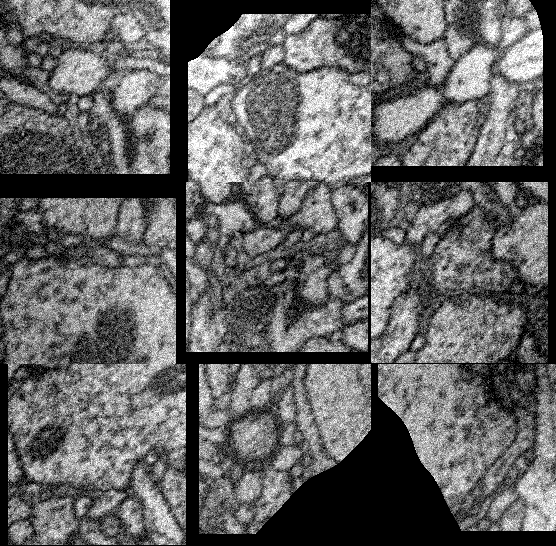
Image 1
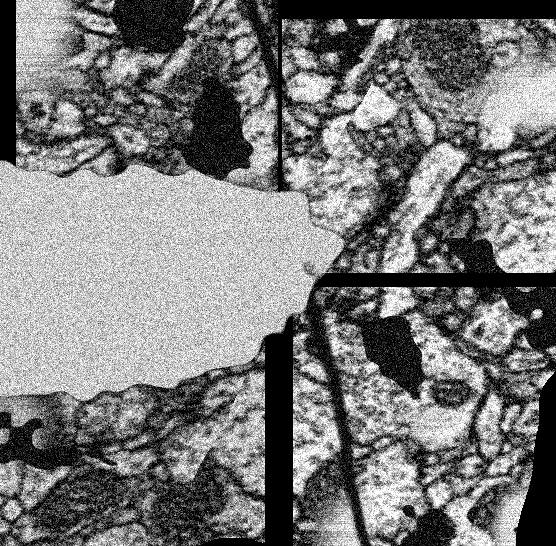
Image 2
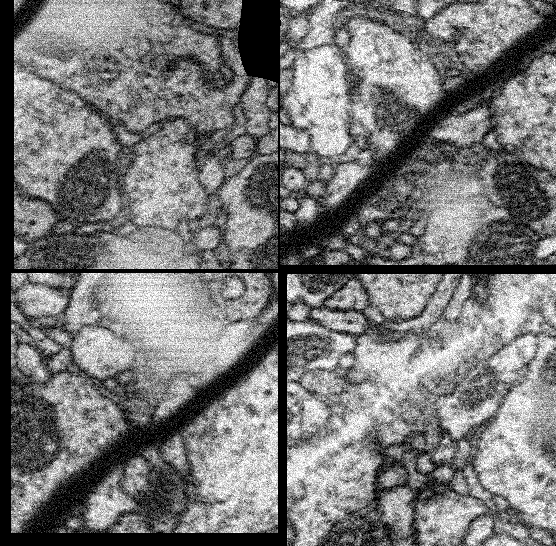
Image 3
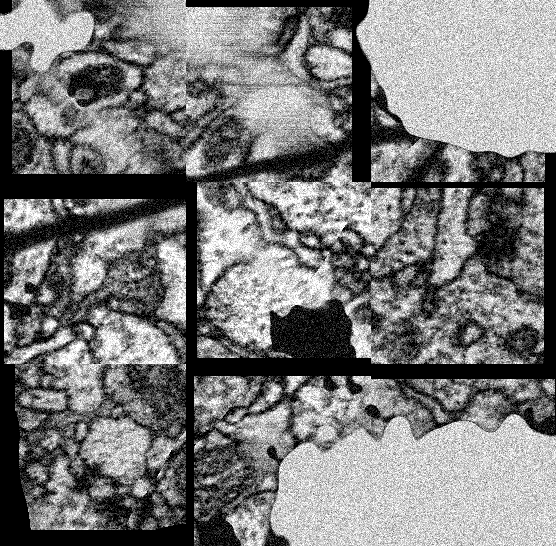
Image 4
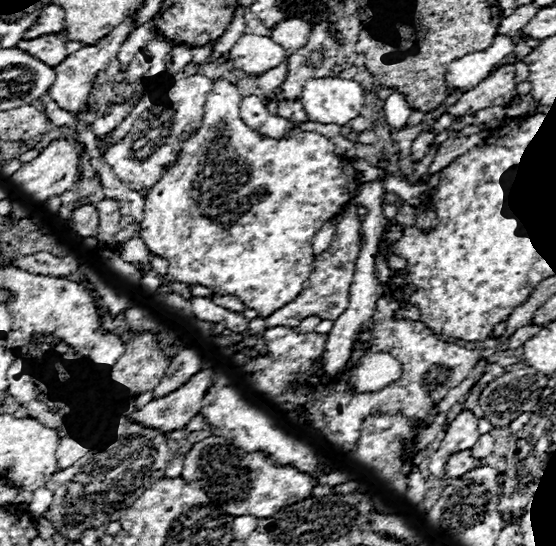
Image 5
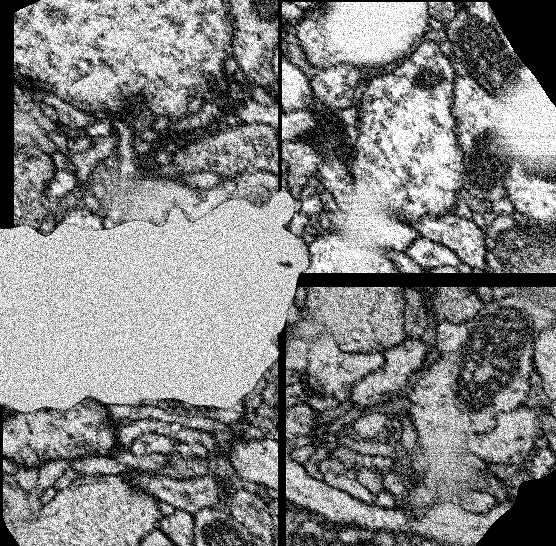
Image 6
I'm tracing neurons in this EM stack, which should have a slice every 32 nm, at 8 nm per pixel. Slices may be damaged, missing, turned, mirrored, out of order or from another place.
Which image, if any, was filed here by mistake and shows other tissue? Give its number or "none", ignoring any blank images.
none

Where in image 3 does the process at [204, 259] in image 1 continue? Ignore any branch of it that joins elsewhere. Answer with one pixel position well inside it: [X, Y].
[443, 454]

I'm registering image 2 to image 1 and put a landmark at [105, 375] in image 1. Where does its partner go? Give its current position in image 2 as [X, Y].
[358, 407]

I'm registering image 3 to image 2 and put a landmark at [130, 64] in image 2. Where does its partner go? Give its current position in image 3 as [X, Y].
[372, 360]

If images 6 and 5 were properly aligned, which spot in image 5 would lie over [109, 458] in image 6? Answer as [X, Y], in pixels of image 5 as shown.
[147, 23]

